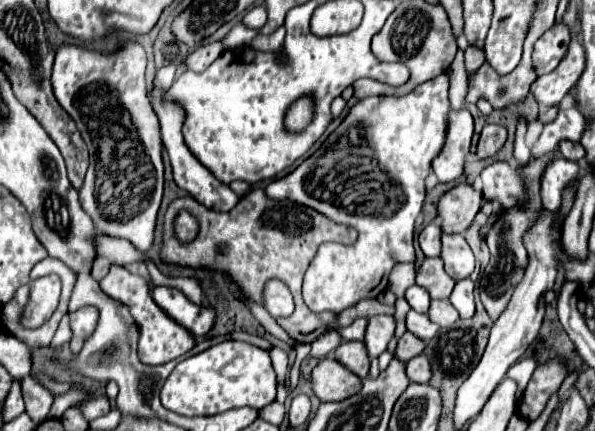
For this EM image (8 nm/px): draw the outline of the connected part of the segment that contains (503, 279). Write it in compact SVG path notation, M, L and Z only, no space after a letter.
M552 155L548 157L542 157L542 159L532 159L528 167L524 167L522 173L522 179L526 181L526 187L530 191L530 203L528 203L528 209L526 211L514 211L514 209L508 209L504 211L504 215L500 215L500 219L496 221L496 225L490 229L490 235L488 235L488 247L490 247L490 263L488 267L484 269L482 273L482 279L480 279L480 299L482 299L482 305L484 309L488 311L488 315L492 319L500 317L504 307L508 305L516 285L520 283L522 275L524 275L524 267L526 267L526 249L522 245L522 235L526 233L526 229L532 225L532 219L536 215L536 211L542 207L540 203L540 175L546 167L546 163L552 159Z

